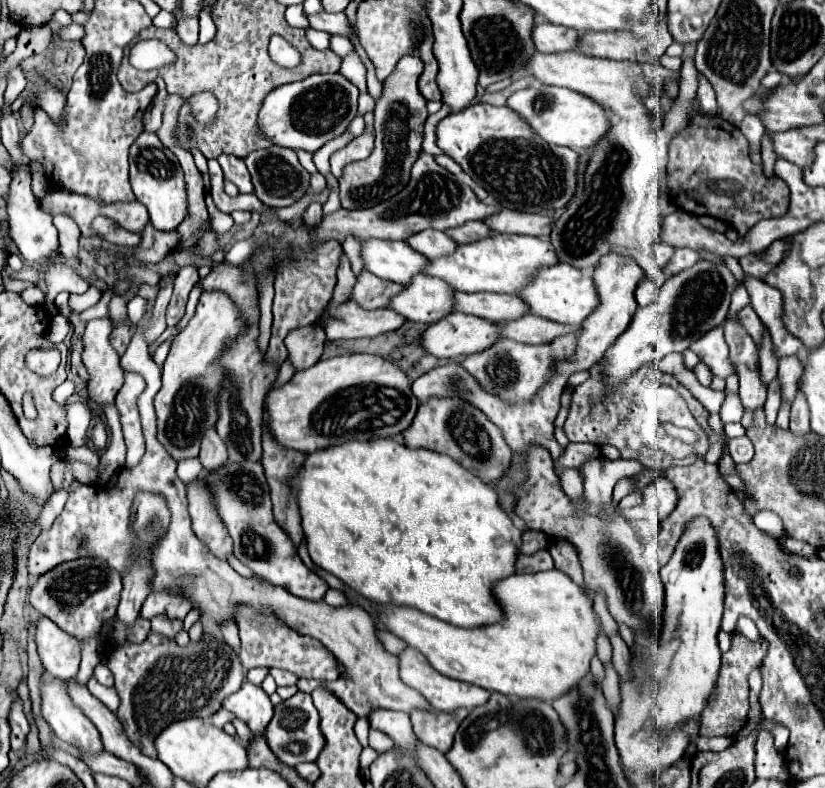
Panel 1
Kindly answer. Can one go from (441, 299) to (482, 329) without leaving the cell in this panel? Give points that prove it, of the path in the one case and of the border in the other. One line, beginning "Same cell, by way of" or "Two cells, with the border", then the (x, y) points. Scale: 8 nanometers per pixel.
Two cells, with the border (429, 325), (438, 322), (438, 320), (442, 320), (442, 318), (445, 318), (446, 316), (448, 316), (448, 314), (451, 314), (455, 311)

